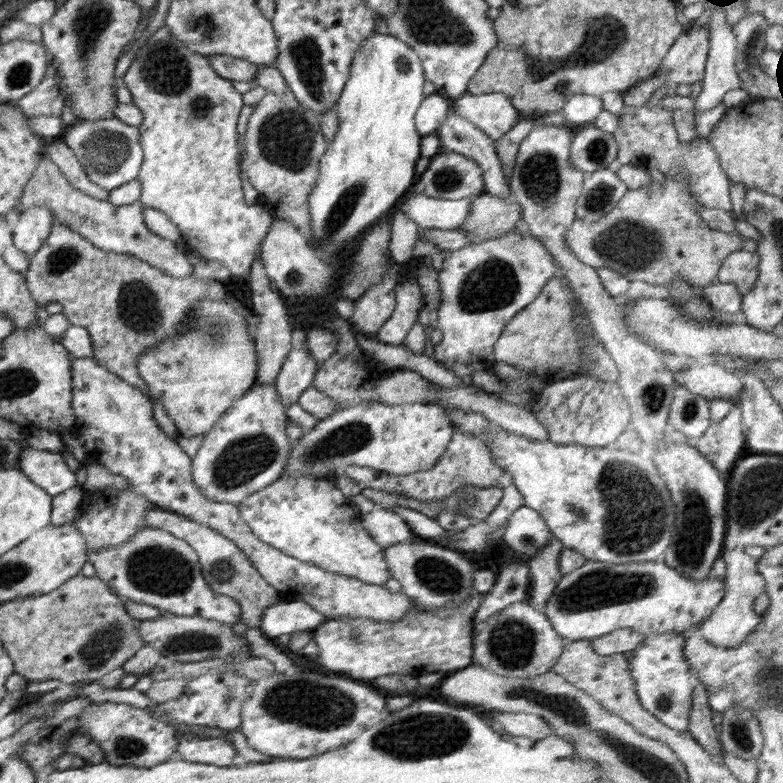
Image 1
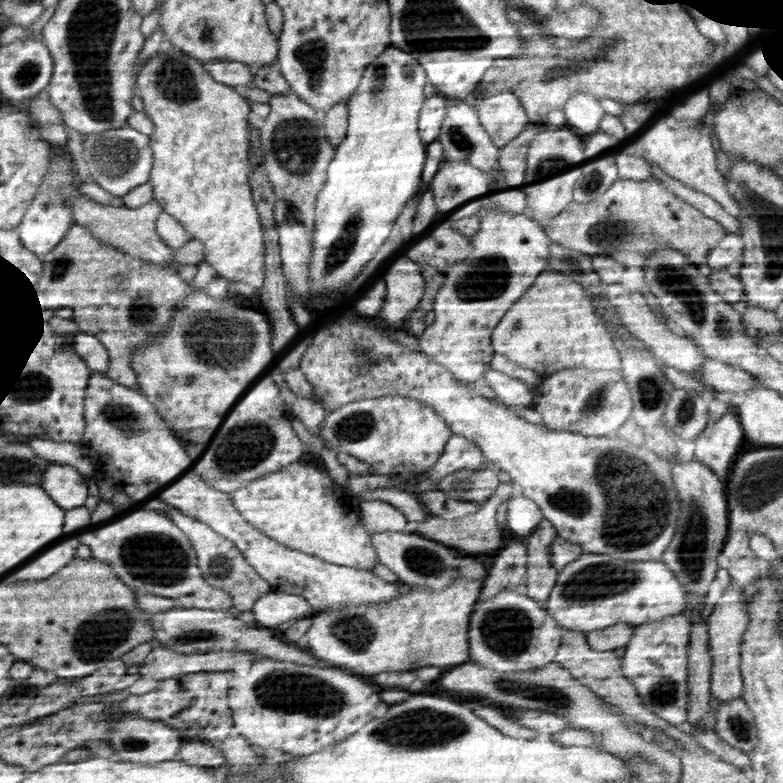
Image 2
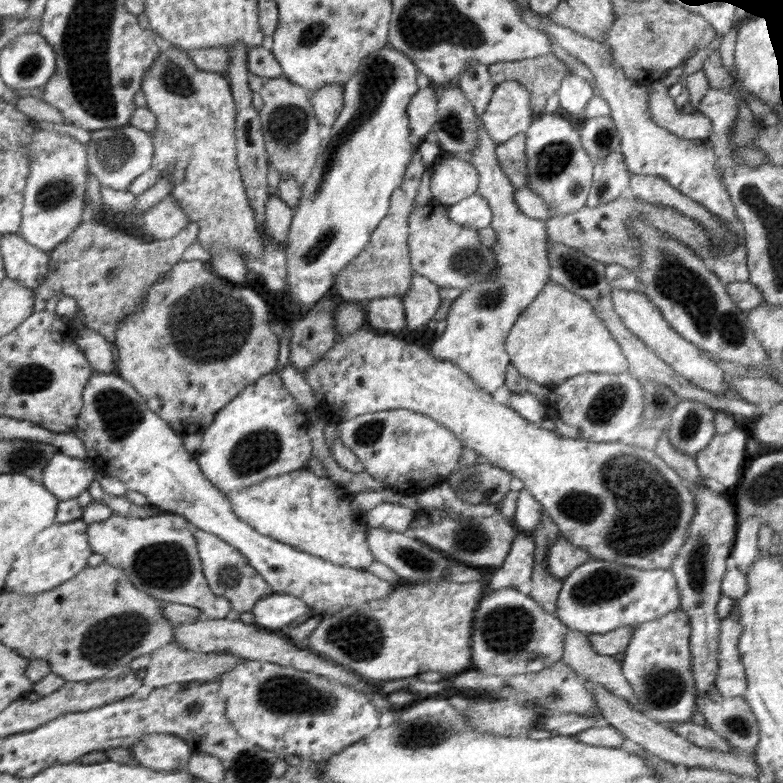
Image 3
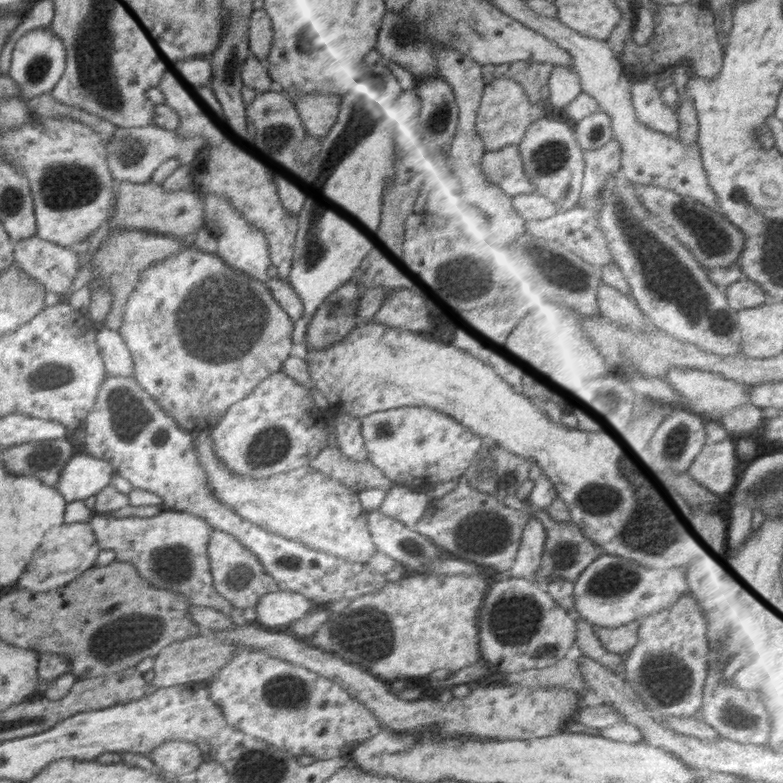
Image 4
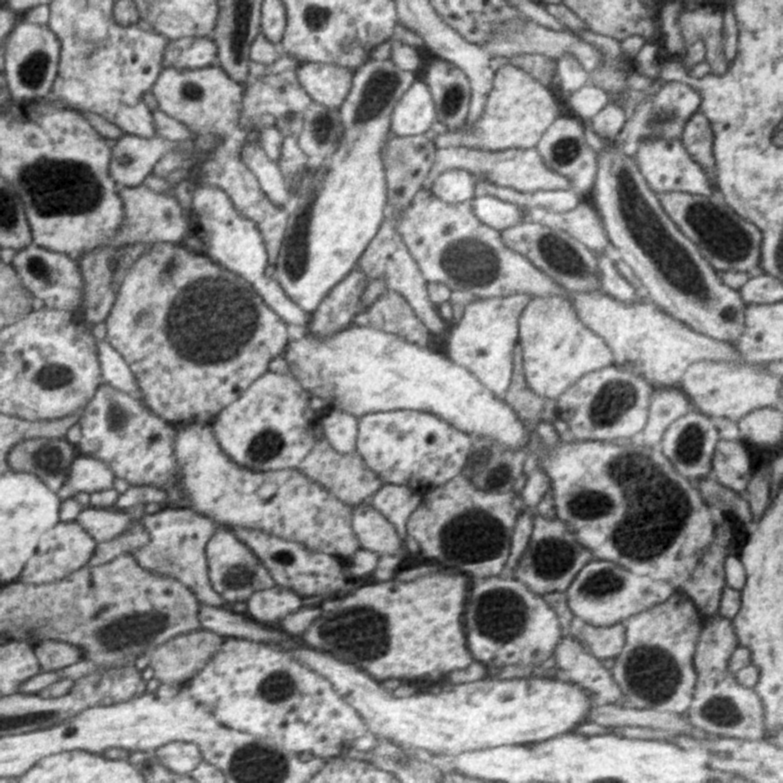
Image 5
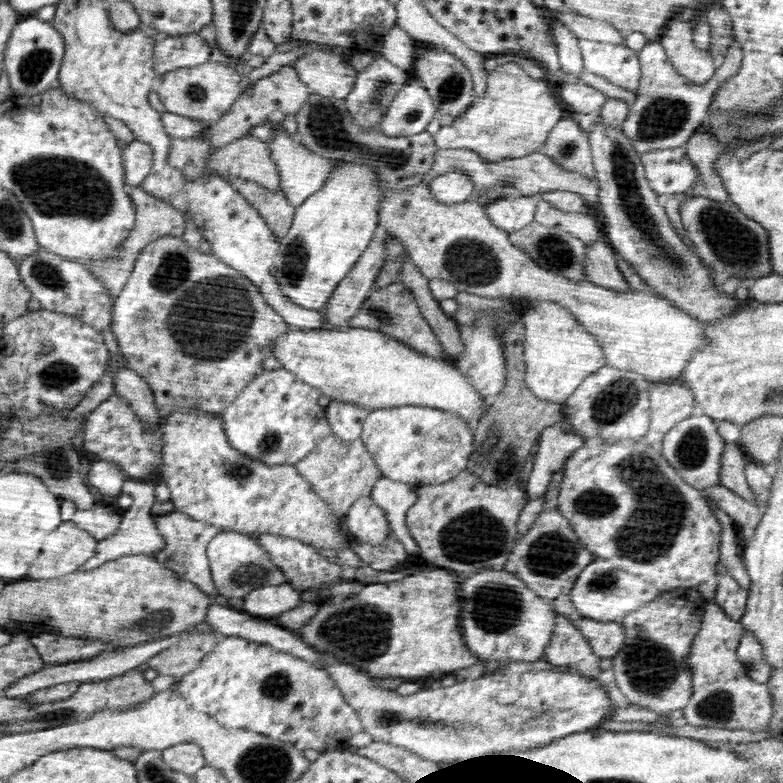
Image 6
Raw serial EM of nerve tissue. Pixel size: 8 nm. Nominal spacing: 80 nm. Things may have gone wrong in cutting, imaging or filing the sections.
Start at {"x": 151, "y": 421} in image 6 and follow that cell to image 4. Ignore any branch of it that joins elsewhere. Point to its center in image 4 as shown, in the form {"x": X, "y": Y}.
{"x": 118, "y": 359}

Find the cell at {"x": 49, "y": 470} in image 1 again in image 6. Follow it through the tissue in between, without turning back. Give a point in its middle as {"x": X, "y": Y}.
{"x": 106, "y": 476}

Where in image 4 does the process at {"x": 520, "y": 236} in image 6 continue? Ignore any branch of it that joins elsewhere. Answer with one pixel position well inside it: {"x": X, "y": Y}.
{"x": 550, "y": 267}

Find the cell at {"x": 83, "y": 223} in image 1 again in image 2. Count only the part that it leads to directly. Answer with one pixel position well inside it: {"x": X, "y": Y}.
{"x": 132, "y": 231}

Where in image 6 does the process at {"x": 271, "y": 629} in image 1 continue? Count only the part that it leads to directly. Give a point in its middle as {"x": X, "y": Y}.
{"x": 270, "y": 601}

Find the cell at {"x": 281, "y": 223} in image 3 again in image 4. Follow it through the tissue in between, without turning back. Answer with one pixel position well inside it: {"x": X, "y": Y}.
{"x": 294, "y": 200}

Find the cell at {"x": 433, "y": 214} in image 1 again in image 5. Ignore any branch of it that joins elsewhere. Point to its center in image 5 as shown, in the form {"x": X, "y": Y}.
{"x": 494, "y": 213}

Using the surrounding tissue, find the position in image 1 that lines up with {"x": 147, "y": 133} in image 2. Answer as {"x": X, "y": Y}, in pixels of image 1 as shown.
{"x": 142, "y": 126}

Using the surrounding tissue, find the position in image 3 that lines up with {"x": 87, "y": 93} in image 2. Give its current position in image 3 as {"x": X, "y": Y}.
{"x": 84, "y": 89}

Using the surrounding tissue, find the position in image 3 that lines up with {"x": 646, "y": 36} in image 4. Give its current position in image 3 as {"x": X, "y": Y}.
{"x": 653, "y": 36}

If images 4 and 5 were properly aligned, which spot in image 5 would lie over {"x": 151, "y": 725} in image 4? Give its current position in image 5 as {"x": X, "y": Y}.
{"x": 146, "y": 723}

